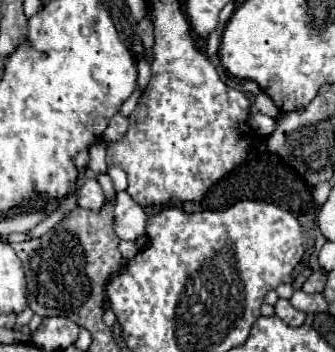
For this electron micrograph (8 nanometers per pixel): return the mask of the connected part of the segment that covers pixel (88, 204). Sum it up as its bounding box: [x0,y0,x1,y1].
[78,180,104,212]

